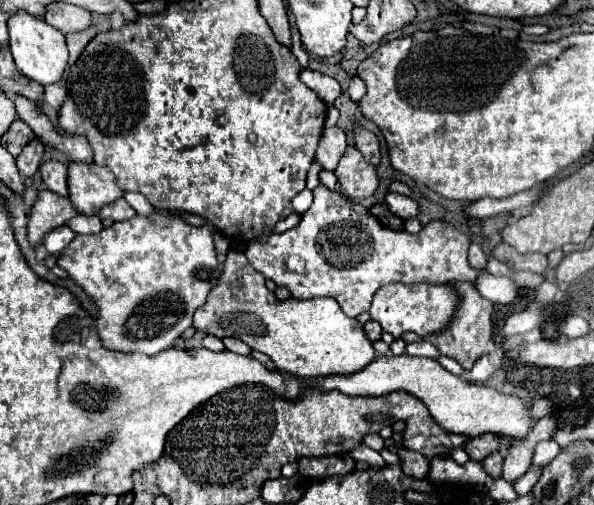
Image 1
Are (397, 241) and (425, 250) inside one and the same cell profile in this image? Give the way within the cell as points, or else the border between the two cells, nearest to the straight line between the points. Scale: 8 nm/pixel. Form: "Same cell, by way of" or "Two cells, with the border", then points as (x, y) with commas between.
Same cell, by way of (424, 251)

